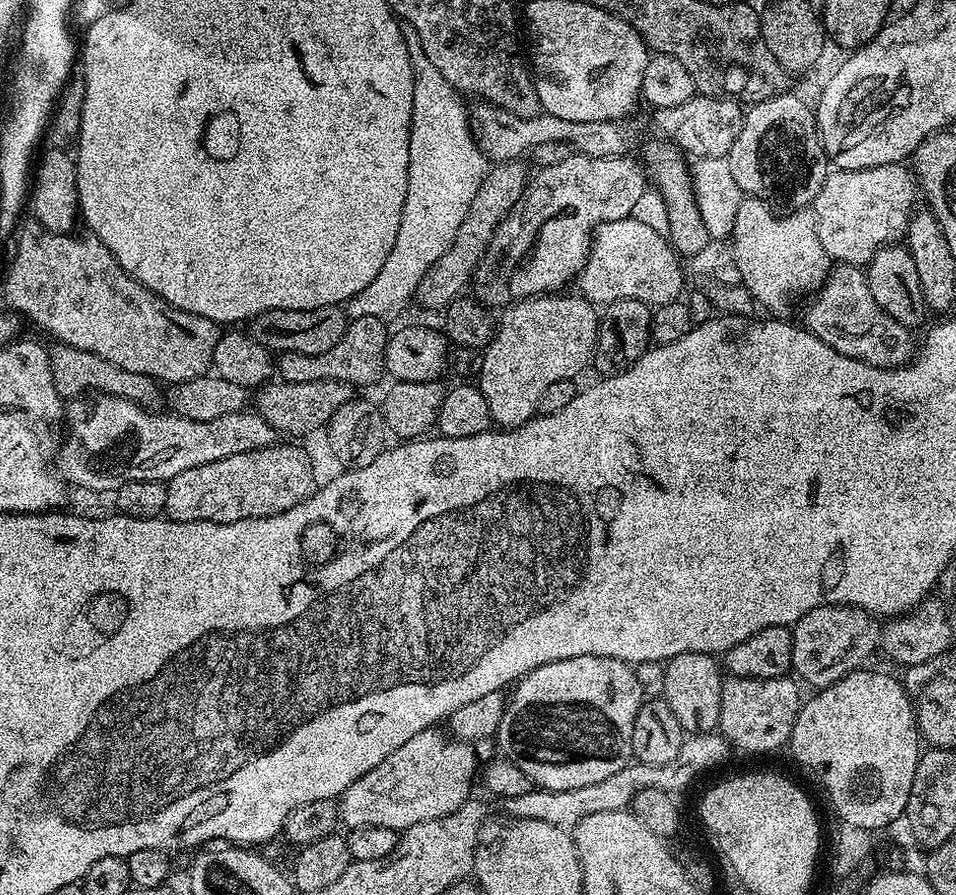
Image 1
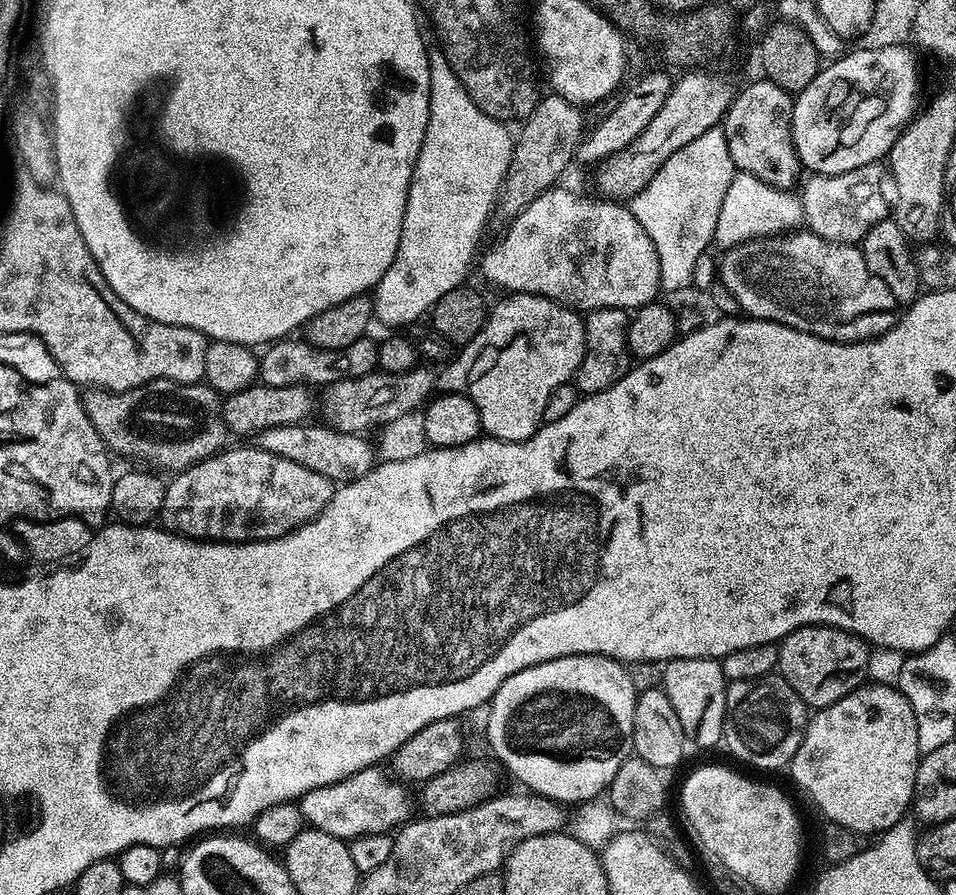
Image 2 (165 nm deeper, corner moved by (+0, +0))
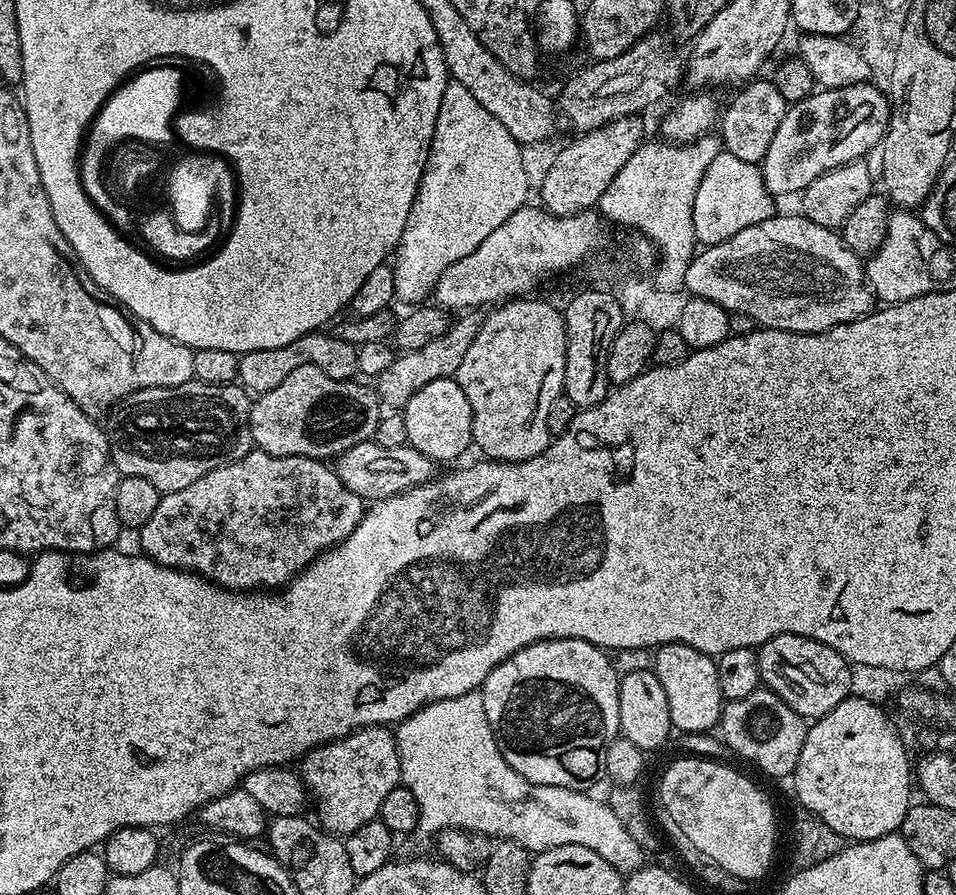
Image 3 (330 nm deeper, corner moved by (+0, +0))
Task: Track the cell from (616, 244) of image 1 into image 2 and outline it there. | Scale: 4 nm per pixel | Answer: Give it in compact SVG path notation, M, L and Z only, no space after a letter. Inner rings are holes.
M553 186L547 188L534 202L530 202L518 215L511 217L507 221L508 229L504 232L504 237L489 250L488 253L481 255L478 260L480 272L496 288L505 288L505 293L525 292L531 296L544 296L556 304L563 304L565 308L571 308L581 314L593 312L596 308L623 308L625 310L635 310L641 308L643 304L651 304L657 299L656 292L661 291L660 287L660 267L658 266L658 250L654 250L654 242L650 242L650 234L642 230L642 226L634 218L631 207L622 205L620 202L613 202L608 198L595 200L592 196L579 196L576 192L571 192L568 188Z

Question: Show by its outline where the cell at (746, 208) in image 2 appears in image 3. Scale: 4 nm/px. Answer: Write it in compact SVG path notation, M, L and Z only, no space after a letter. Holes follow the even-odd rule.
M721 150L711 162L699 184L694 202L694 226L697 241L704 246L729 240L736 233L772 217L774 197L765 184L763 171Z

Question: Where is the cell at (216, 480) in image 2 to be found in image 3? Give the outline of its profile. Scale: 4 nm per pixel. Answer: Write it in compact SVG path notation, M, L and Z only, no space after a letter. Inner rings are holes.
M253 450L247 452L240 460L230 460L227 464L202 474L202 478L198 478L198 482L190 482L190 486L186 486L186 490L163 493L158 502L158 510L154 510L150 522L146 522L138 529L138 536L140 536L139 551L151 560L157 560L160 564L167 564L170 568L191 570L196 575L204 577L205 580L220 585L221 588L276 590L287 585L292 577L299 576L316 557L327 552L329 548L335 548L337 544L341 544L356 529L358 522L362 522L365 511L365 501L361 500L358 494L351 492L325 461L311 460L309 456L271 456L268 452Z

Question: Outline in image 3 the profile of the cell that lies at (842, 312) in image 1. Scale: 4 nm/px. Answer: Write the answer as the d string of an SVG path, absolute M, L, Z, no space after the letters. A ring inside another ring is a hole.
M774 214L765 221L758 222L756 225L750 226L748 229L742 230L740 233L734 234L729 240L720 241L717 244L707 245L703 250L697 251L693 256L690 266L686 270L686 278L684 279L684 288L693 296L701 296L710 299L725 308L729 313L741 312L750 318L754 318L754 322L760 328L770 328L778 330L786 330L787 332L796 333L820 333L826 329L832 329L836 325L846 324L850 321L856 321L861 317L867 316L875 309L876 298L872 290L864 285L866 280L866 270L861 257L845 246L843 237L831 228L818 226L814 222L810 222L802 214L788 214L779 216Z

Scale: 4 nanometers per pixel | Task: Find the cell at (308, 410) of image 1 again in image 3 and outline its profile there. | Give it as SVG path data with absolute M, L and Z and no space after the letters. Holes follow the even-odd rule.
M468 310L463 313L460 321L449 325L442 338L434 338L434 342L426 342L413 352L405 352L397 355L396 360L381 376L375 377L374 391L380 398L380 403L385 409L396 408L402 410L410 398L422 386L430 386L435 380L447 380L455 377L458 366L462 366L462 358L466 358L466 350L470 350L470 342L478 338L478 330L484 325L485 313L480 310Z

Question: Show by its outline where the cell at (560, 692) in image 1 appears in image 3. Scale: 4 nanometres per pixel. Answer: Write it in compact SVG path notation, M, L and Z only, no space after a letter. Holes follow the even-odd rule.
M540 640L523 648L503 660L487 678L482 685L482 695L486 706L486 718L490 722L492 732L496 736L496 744L500 753L506 758L506 762L522 778L529 780L531 784L545 784L546 786L558 786L559 788L575 788L577 790L591 789L591 784L599 776L605 775L604 767L608 757L608 747L620 736L620 719L618 718L618 690L620 689L620 676L617 675L613 661L605 649L585 640Z

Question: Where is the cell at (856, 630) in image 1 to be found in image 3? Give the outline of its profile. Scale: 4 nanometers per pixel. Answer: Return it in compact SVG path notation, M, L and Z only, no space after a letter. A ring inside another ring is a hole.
M778 634L758 649L760 679L790 710L805 718L819 718L830 714L838 702L848 699L851 693L853 665L838 650L798 634Z

